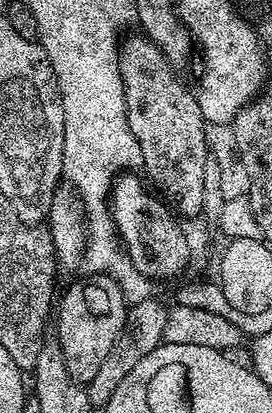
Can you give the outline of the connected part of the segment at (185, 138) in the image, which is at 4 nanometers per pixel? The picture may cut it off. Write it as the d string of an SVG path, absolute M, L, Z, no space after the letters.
M144 34L137 36L126 35L120 41L121 61L119 70L123 78L123 90L125 91L125 105L127 106L127 122L131 126L131 132L135 134L135 140L139 142L141 151L141 164L147 177L148 183L156 189L162 197L173 196L176 211L182 216L200 217L204 210L204 163L211 154L209 140L205 137L207 125L203 118L203 110L199 110L196 91L188 88L177 77L178 69L163 54L155 41L150 40Z

